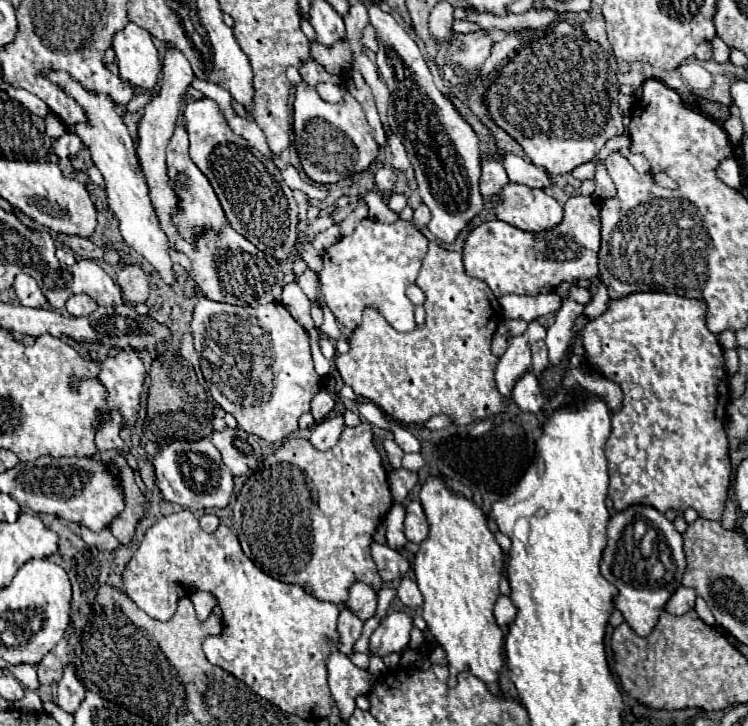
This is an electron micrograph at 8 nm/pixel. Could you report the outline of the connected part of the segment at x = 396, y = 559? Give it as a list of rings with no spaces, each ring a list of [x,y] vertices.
[[[372,543],[372,559],[376,561],[378,573],[384,583],[402,579],[410,571],[410,563],[396,549],[390,549],[388,545]]]

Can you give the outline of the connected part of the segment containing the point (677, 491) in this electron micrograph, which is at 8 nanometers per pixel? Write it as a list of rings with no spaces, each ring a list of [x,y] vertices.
[[[638,291],[622,299],[610,299],[608,311],[588,321],[580,333],[586,361],[624,391],[624,407],[612,413],[612,435],[606,441],[610,471],[608,497],[614,501],[616,511],[642,503],[656,507],[660,513],[668,509],[686,511],[692,507],[702,513],[702,519],[722,519],[730,485],[730,453],[724,431],[724,413],[730,393],[722,347],[718,337],[706,327],[706,313],[708,305],[702,299]]]

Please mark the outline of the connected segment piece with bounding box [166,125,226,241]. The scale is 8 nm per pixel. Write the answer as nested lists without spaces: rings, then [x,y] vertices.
[[[176,125],[174,129],[174,135],[166,147],[166,163],[168,163],[168,177],[172,181],[170,185],[174,185],[174,191],[180,197],[180,209],[174,213],[174,223],[178,225],[178,231],[182,233],[182,237],[186,237],[188,241],[194,241],[194,237],[202,229],[208,229],[208,227],[220,229],[226,223],[224,211],[220,207],[220,201],[212,185],[188,155],[188,131],[184,125]]]

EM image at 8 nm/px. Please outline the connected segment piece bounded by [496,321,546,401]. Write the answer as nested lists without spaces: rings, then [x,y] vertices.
[[[532,321],[528,331],[522,337],[514,337],[506,353],[500,357],[500,363],[496,367],[496,387],[504,401],[510,399],[516,381],[532,369],[530,345],[544,337],[546,337],[546,329],[538,321]]]

